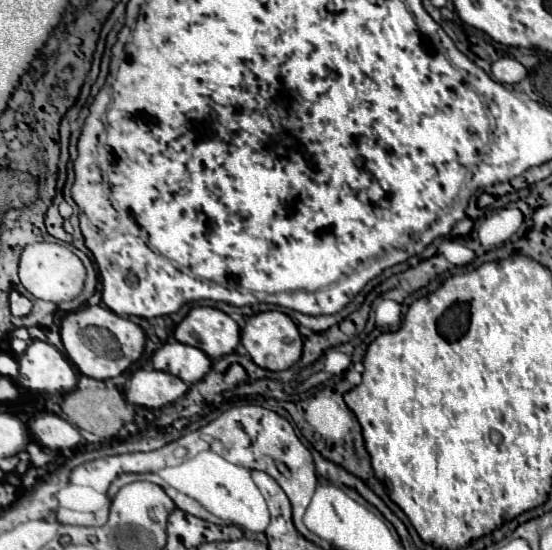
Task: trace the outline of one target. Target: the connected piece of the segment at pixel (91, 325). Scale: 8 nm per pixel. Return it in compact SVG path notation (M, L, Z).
M89 305L79 311L67 313L61 319L59 335L69 359L75 363L79 373L101 381L121 375L133 361L141 357L145 345L145 333L139 325L101 305Z

